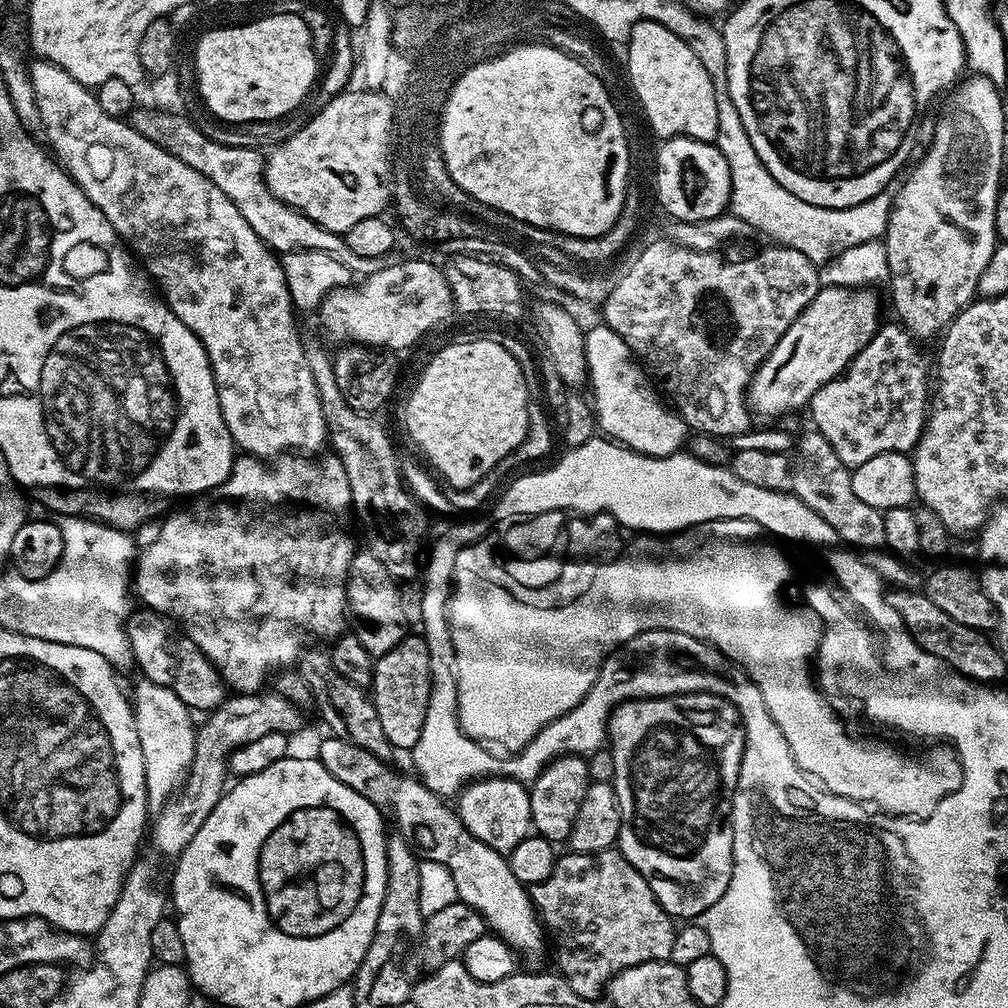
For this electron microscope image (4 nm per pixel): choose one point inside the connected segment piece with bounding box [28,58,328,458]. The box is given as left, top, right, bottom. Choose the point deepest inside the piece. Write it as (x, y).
(216, 275)

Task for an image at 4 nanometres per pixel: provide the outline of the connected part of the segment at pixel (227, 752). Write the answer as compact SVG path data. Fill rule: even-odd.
M261 690L251 694L232 694L225 699L219 708L207 713L208 721L196 729L196 749L192 758L192 767L184 779L178 795L165 804L163 810L155 813L150 824L152 844L164 856L179 858L184 847L198 834L202 822L210 818L210 810L218 806L221 796L226 791L224 779L230 773L226 763L236 748L243 744L262 738L262 734L282 732L293 734L304 724L301 705L290 702L274 690Z

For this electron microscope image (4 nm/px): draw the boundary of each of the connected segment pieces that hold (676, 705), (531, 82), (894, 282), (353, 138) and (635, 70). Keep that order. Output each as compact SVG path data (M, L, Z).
M686 692L679 696L650 696L643 700L627 700L626 702L619 704L617 708L614 708L612 710L612 715L608 717L606 744L607 747L612 749L612 753L614 754L614 778L612 779L612 784L616 789L618 810L620 811L619 852L628 859L630 866L634 866L634 870L638 870L638 874L642 874L642 878L646 878L650 890L654 890L658 902L668 911L669 916L673 918L679 918L679 916L688 916L684 918L703 917L708 908L714 906L714 902L718 902L718 898L722 898L722 894L726 894L726 886L730 886L730 878L732 877L732 795L736 789L738 770L742 766L742 754L744 753L744 727L740 721L738 710L726 698L715 696L712 692Z
M520 42L515 46L509 47L507 50L501 51L499 54L493 55L491 58L473 63L471 66L464 68L458 76L456 76L451 88L448 89L447 100L443 108L439 112L438 125L438 147L441 154L444 156L446 170L449 171L450 178L454 180L458 187L460 187L466 194L470 195L477 202L484 204L488 208L493 208L495 211L501 212L504 215L512 216L514 219L521 220L521 222L528 224L531 227L540 227L548 229L557 234L565 236L579 236L579 237L597 237L603 236L606 232L615 226L615 220L619 217L619 212L623 208L624 195L630 181L630 173L628 169L628 154L627 154L627 138L625 136L626 124L620 121L620 116L616 113L616 108L612 105L612 100L608 97L608 92L604 89L605 81L590 72L584 65L583 59L579 59L573 55L569 55L563 47L551 48L551 43L548 42Z
M972 74L968 78L969 80L967 78L961 79L947 93L947 96L949 95L948 105L944 108L944 116L940 116L936 120L936 129L932 132L932 145L925 150L924 157L916 164L916 169L905 178L904 185L898 190L895 189L892 212L888 215L888 229L884 231L882 237L888 255L886 284L887 287L892 287L892 304L896 307L897 316L895 319L913 338L920 342L925 342L924 340L930 339L931 336L937 335L936 337L939 337L952 323L960 309L972 303L977 295L978 278L982 278L982 270L986 270L990 258L995 254L998 247L998 237L994 226L994 210L996 209L996 199L1002 187L1000 167L1004 164L1004 104L1000 101L999 90L994 88L995 85L985 76Z
M345 90L327 101L308 125L299 128L290 139L281 140L267 153L264 165L264 180L277 198L304 212L306 218L318 222L318 226L339 234L348 232L350 226L362 222L362 218L381 215L393 199L393 185L384 184L384 179L387 181L390 176L397 105L392 105L384 90L352 91Z
M639 20L632 27L628 47L628 80L644 107L648 124L660 138L688 136L692 140L715 141L718 104L710 74L678 34L653 20Z

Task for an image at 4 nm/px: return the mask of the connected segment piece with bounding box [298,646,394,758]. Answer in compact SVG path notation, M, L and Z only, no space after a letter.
M305 647L298 657L298 671L306 686L310 686L314 708L320 711L321 718L332 727L329 728L331 735L343 736L345 740L354 742L354 746L362 746L362 750L370 750L381 758L393 755L392 743L382 730L378 710L374 710L371 695L338 674L338 670L334 670L331 655L325 649L323 652L320 648Z

